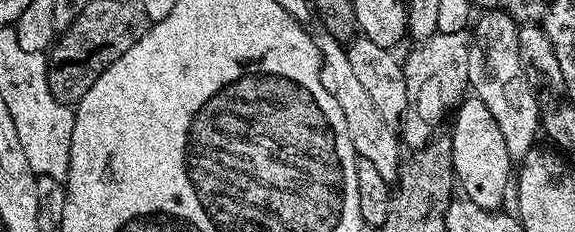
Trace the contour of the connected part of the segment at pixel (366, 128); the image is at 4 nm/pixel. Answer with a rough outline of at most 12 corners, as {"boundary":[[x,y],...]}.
{"boundary":[[325,32],[322,85],[334,95],[357,158],[395,182],[393,126],[354,75],[347,48]]}

